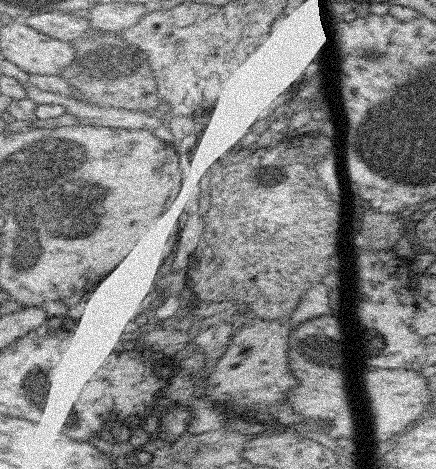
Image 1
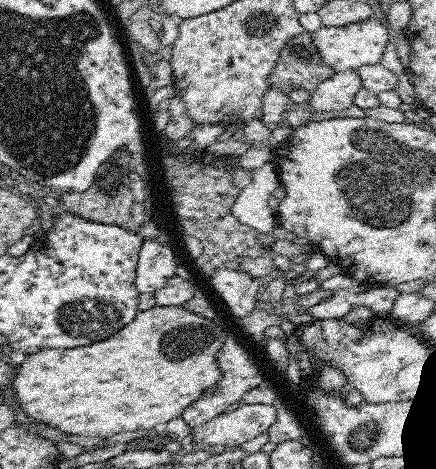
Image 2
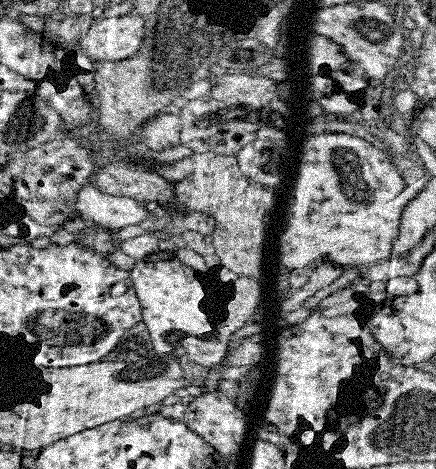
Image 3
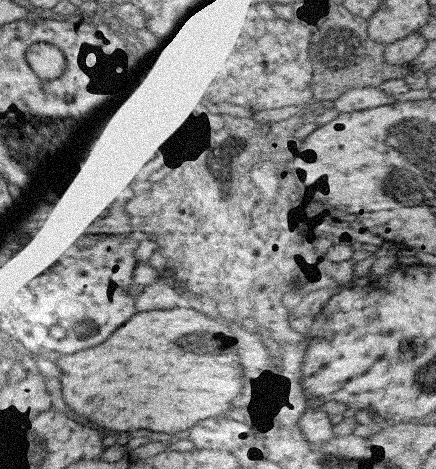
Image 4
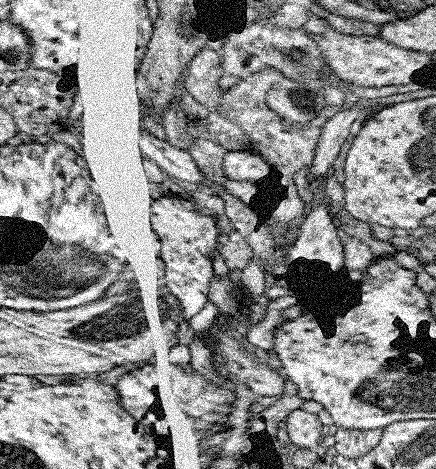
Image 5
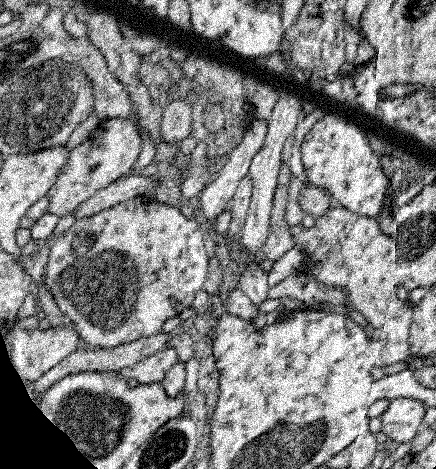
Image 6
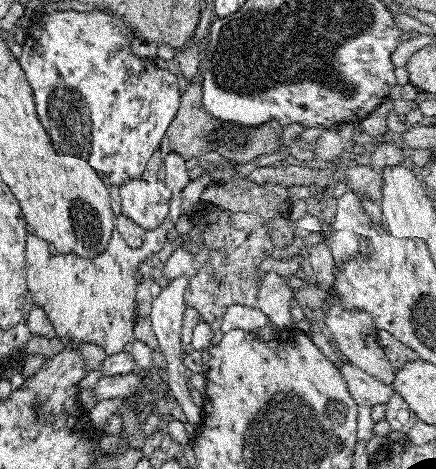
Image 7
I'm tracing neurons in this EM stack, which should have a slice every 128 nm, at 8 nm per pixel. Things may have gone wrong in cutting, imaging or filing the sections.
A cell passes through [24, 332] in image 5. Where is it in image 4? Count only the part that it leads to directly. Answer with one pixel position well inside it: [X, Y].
[163, 370]

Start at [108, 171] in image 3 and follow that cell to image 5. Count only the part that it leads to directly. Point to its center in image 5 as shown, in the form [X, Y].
[289, 152]

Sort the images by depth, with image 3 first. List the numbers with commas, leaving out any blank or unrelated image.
3, 5, 6, 7, 2, 1, 4

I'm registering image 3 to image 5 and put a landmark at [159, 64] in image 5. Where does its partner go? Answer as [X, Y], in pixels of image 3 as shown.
[122, 135]

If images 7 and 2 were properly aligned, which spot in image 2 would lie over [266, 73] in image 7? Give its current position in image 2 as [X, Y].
[63, 88]

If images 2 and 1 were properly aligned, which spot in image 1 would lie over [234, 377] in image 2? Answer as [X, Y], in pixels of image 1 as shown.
[306, 406]

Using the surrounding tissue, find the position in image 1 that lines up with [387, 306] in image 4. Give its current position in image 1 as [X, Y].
[118, 372]

